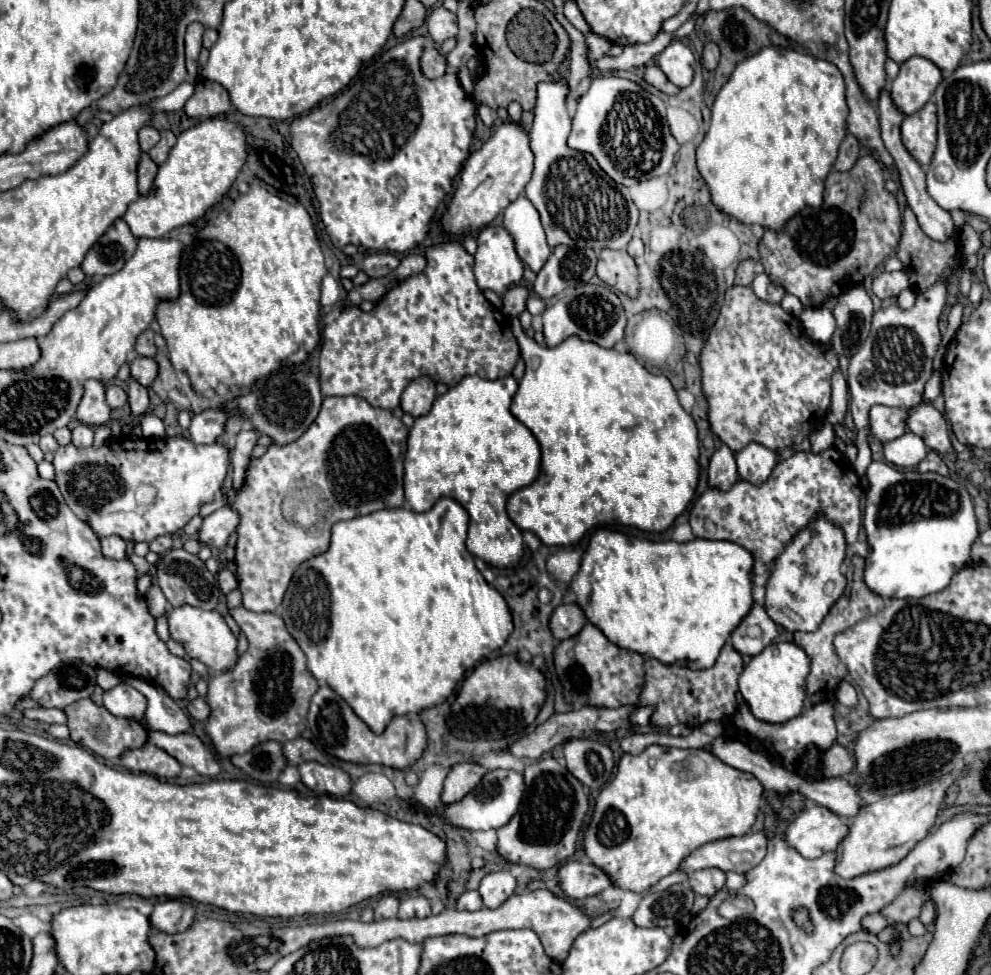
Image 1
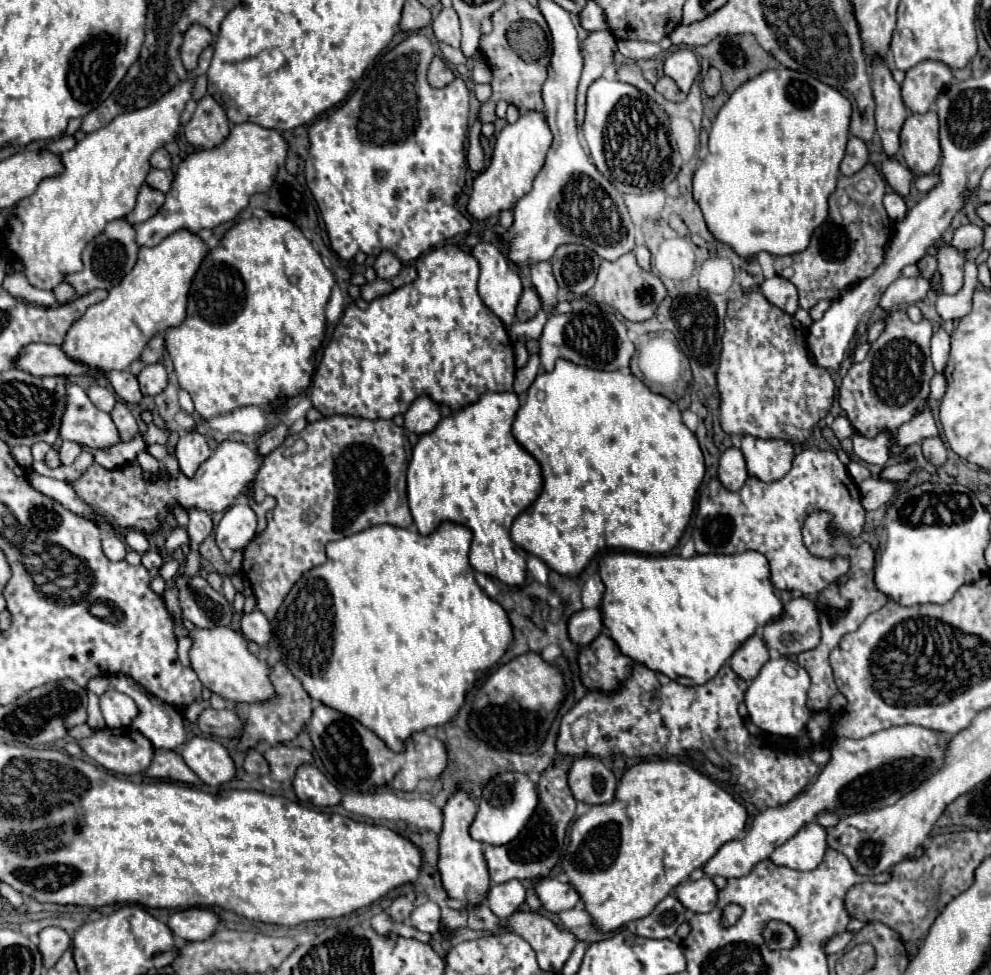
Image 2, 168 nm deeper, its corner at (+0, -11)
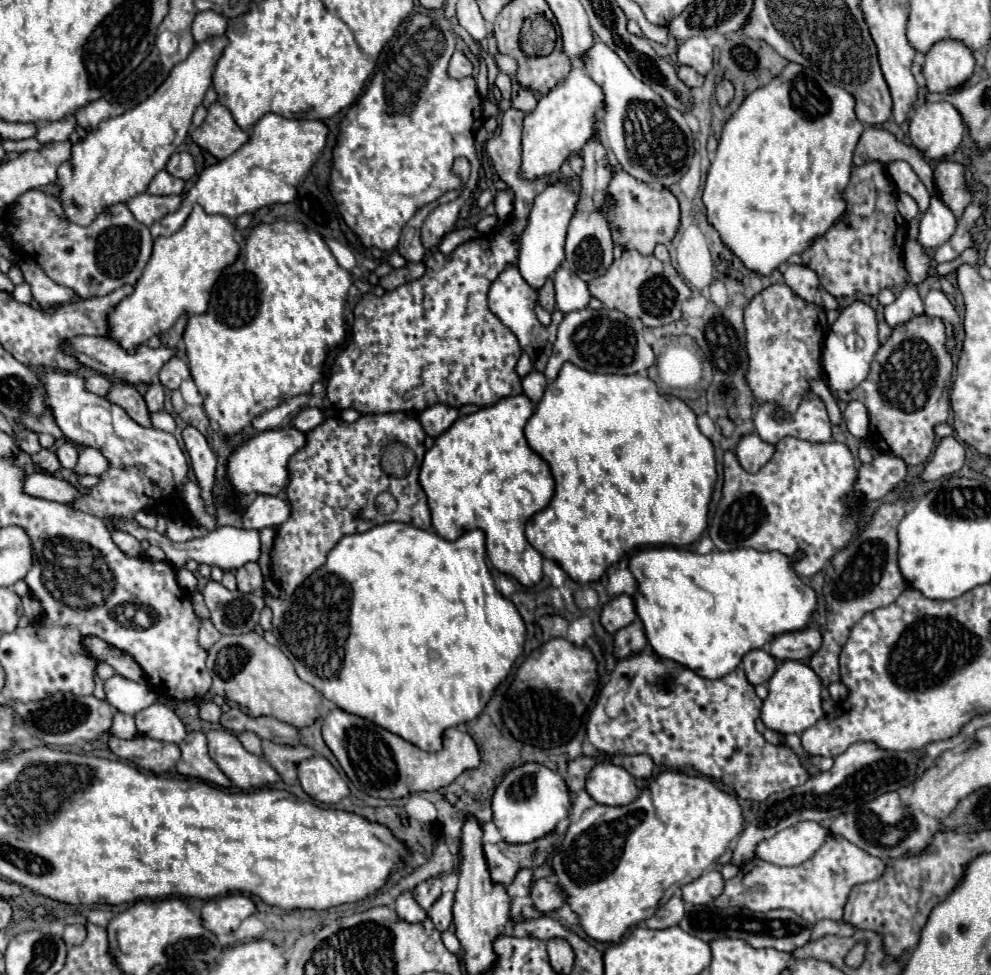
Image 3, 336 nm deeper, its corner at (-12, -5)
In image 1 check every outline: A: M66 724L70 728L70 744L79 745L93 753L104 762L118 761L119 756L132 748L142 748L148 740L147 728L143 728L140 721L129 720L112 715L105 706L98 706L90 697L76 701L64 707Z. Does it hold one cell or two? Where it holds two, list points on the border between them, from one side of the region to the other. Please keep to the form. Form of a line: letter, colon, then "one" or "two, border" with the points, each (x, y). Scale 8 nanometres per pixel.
A: one

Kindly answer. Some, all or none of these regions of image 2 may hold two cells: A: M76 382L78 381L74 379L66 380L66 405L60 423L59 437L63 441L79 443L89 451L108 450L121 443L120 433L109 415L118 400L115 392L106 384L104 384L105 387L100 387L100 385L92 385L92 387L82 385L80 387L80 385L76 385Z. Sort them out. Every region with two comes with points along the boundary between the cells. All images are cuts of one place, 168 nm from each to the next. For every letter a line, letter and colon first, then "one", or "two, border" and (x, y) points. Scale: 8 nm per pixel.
A: two, border (85, 387), (87, 396), (99, 408), (108, 412)

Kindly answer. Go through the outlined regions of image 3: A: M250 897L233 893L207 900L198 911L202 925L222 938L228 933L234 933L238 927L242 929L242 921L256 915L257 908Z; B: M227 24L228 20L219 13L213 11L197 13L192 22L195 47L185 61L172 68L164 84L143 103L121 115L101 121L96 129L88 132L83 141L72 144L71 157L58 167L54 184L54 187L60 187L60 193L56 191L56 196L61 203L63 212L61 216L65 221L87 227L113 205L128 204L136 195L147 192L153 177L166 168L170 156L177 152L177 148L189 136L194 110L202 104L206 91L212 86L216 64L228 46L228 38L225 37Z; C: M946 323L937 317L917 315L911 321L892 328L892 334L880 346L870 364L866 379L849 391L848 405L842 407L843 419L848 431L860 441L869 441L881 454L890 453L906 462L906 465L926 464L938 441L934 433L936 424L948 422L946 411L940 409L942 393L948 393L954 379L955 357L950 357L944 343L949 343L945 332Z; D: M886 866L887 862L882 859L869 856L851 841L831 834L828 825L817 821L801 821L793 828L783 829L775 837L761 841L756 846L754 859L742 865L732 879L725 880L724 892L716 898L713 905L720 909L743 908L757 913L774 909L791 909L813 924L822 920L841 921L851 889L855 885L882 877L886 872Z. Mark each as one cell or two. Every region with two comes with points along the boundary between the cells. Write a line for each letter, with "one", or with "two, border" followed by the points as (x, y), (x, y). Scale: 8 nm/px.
A: one
B: two, border (224, 36), (212, 36), (201, 43), (195, 44)
C: two, border (848, 399), (858, 400), (867, 411), (867, 440)
D: two, border (830, 834), (810, 858), (793, 866), (774, 864), (755, 856)

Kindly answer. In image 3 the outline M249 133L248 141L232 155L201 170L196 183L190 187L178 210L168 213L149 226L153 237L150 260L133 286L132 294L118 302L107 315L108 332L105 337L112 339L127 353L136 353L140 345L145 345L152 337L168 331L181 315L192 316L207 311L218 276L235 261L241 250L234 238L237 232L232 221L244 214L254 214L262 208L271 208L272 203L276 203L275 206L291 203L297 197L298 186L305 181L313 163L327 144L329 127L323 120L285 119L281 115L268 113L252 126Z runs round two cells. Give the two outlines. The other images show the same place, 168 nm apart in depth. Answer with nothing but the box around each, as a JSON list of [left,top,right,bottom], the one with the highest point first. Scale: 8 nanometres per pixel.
[[149,113,329,238],[105,204,241,354]]

